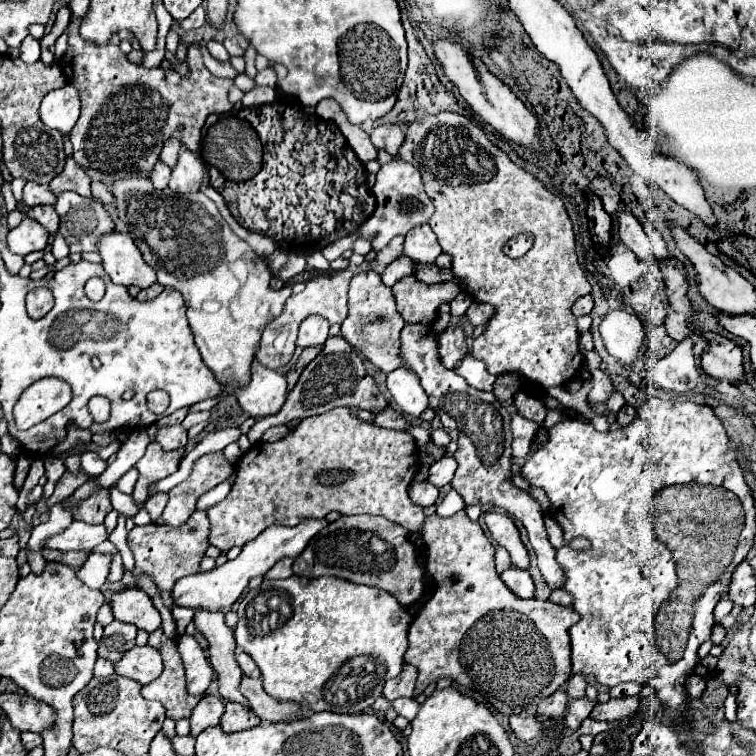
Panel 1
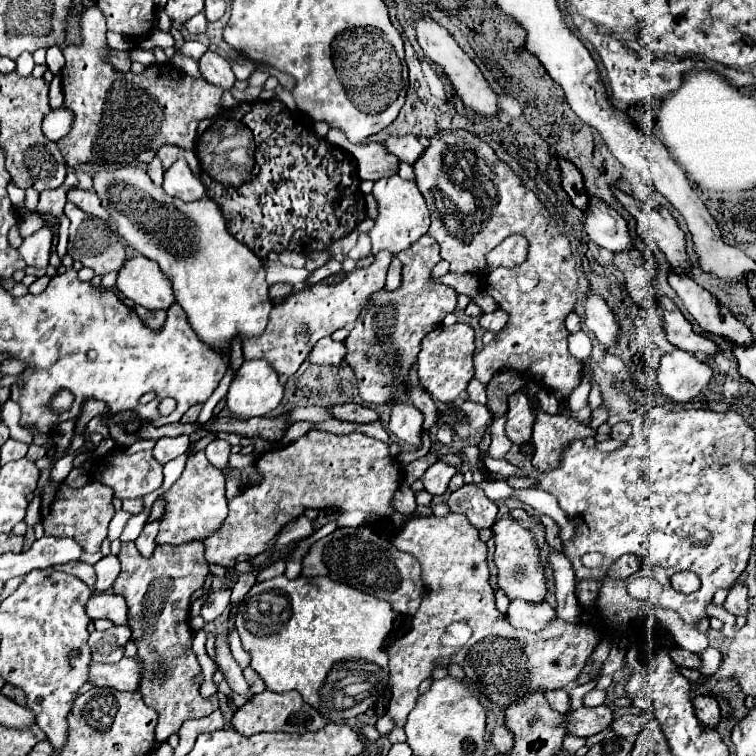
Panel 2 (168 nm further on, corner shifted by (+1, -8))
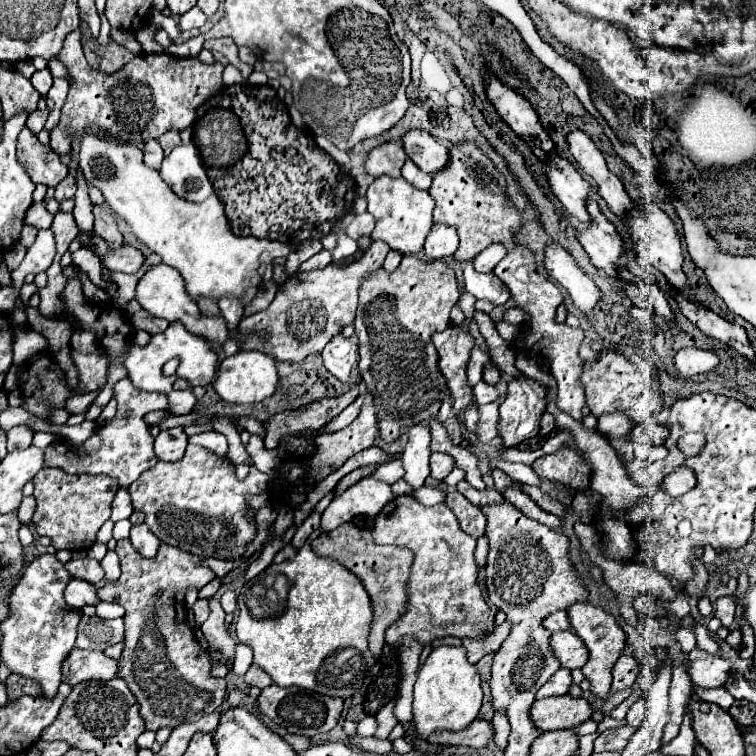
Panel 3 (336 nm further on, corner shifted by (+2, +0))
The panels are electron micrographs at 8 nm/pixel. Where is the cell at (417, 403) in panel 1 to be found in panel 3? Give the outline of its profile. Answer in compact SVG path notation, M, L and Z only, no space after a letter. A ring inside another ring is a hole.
M416 423L408 427L408 443L400 457L404 465L404 479L414 487L422 487L424 479L430 475L428 459L430 459L430 427L426 423Z

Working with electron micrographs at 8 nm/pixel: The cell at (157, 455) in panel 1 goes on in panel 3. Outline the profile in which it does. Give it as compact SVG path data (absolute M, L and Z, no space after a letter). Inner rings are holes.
M120 379L114 385L114 399L118 401L118 413L114 421L106 427L100 427L90 439L86 439L82 445L70 445L64 439L58 439L56 443L46 447L44 453L44 465L46 467L60 467L66 473L90 473L90 475L108 475L118 481L120 487L130 487L144 471L152 469L158 459L152 451L154 437L150 435L150 427L144 423L144 415L148 411L165 409L168 411L168 397L162 393L142 393L136 389L128 379Z

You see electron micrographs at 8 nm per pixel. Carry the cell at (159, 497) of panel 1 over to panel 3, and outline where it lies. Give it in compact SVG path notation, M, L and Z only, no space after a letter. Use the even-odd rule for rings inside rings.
M140 523L140 525L134 525L132 531L130 531L130 543L132 547L144 555L144 557L154 557L156 551L158 551L158 545L160 545L160 539L156 539L156 535L152 535L148 531L148 525L146 523Z

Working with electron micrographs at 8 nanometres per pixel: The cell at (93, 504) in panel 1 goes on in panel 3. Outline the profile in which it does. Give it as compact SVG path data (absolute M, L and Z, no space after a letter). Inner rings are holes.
M44 467L34 477L38 535L48 535L56 549L88 549L96 541L98 529L110 519L110 505L118 491L116 479L104 475L68 475L56 467Z

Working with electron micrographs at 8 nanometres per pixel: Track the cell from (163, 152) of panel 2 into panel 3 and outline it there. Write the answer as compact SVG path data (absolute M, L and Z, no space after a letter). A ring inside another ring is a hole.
M168 131L168 133L164 133L164 135L158 139L158 143L162 145L164 155L170 155L170 151L180 145L180 135L178 135L176 131Z

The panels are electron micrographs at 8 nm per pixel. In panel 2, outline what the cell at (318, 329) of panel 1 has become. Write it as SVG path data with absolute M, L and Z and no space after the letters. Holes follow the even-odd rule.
M331 337L321 339L321 343L317 343L317 347L313 347L309 361L317 363L317 365L327 365L327 367L343 367L347 357L347 347L343 341L333 341Z

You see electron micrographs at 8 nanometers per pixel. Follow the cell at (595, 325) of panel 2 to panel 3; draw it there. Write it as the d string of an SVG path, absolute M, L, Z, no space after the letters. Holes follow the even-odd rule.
M558 243L550 245L546 249L544 267L550 277L554 277L570 295L574 305L584 313L592 313L596 305L600 303L600 289L594 285L594 281L576 265L574 257L560 247Z

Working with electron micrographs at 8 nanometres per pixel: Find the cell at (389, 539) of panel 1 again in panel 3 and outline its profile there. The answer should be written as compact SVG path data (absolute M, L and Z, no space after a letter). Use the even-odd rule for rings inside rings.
M342 523L334 531L320 533L316 539L310 541L310 547L316 555L328 557L338 561L342 567L352 571L372 595L372 609L374 609L374 621L370 629L370 651L378 657L380 649L384 645L384 631L404 615L408 605L408 575L412 569L412 553L402 547L392 545L378 545L372 543L372 533L368 529L360 529L354 523Z

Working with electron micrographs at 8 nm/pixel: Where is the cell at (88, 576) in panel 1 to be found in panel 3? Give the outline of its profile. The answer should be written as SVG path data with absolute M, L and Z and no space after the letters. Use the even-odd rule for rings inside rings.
M108 551L106 557L100 561L100 565L102 565L108 581L116 581L120 577L120 563L118 563L118 555L114 551Z

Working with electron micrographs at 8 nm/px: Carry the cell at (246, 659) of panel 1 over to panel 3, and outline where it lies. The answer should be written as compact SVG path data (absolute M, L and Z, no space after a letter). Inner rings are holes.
M250 665L250 669L246 671L246 675L244 675L244 681L248 683L248 685L252 685L252 687L268 687L268 685L272 685L272 679L258 667L258 665Z

